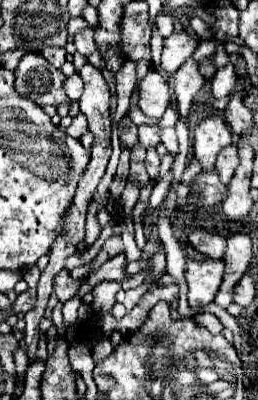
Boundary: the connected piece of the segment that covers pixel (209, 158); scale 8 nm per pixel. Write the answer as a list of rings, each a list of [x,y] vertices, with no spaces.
[[[220,116],[204,118],[194,130],[194,156],[202,164],[204,172],[214,172],[216,156],[230,144],[232,132],[228,128],[228,122]]]

